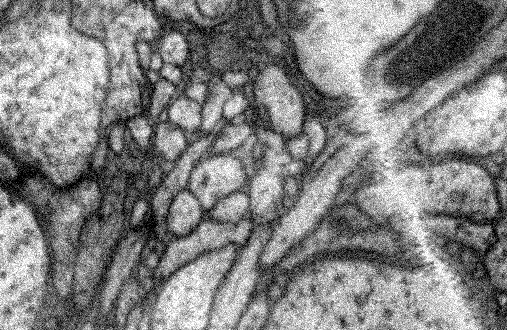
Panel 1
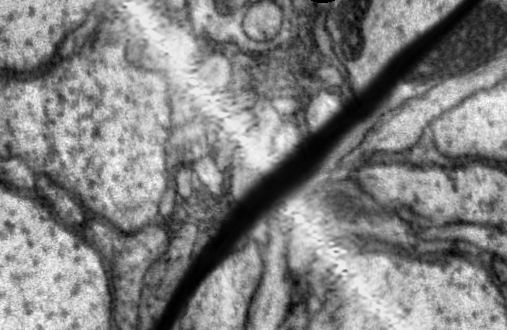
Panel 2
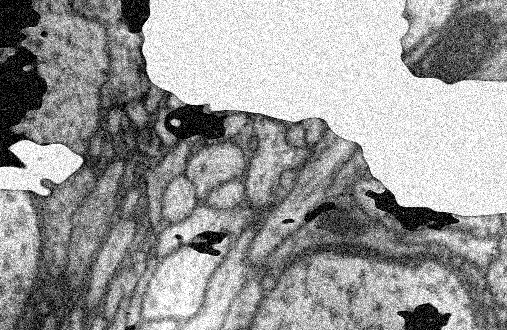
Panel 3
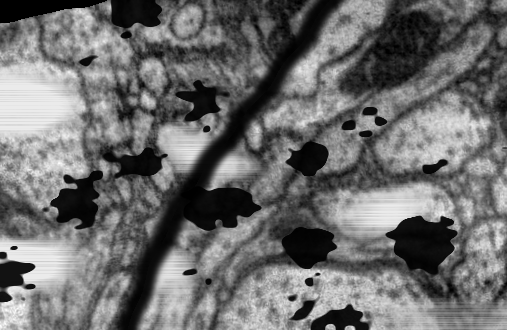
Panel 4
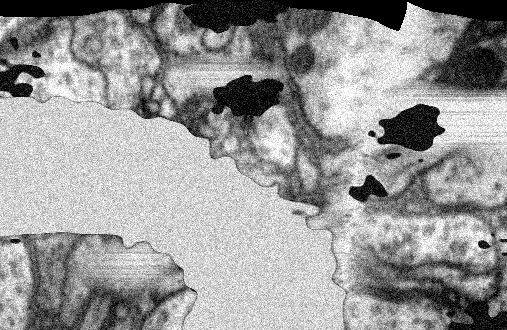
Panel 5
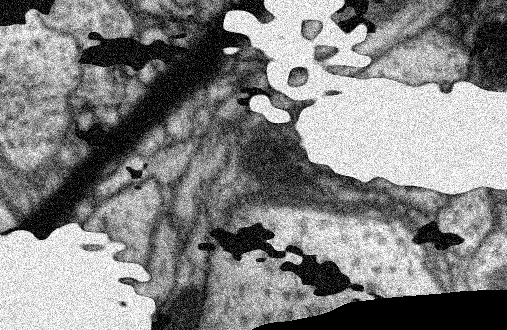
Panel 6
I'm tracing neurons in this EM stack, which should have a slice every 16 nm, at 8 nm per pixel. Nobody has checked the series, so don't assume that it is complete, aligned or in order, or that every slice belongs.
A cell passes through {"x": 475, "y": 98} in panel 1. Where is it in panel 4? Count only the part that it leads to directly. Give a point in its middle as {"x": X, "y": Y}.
{"x": 435, "y": 139}

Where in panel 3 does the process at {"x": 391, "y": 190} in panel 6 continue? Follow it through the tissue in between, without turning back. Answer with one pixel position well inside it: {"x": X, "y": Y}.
{"x": 481, "y": 251}

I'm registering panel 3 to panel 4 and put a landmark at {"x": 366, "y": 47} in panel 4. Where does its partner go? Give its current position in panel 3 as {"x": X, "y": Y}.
{"x": 427, "y": 45}

